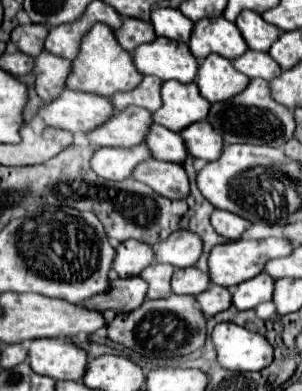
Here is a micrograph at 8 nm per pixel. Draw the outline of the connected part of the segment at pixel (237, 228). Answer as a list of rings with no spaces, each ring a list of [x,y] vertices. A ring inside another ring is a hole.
[[[214,209],[210,215],[210,225],[214,227],[214,231],[226,239],[240,239],[242,231],[250,225],[246,219],[242,219],[240,215],[222,211],[222,209]]]

